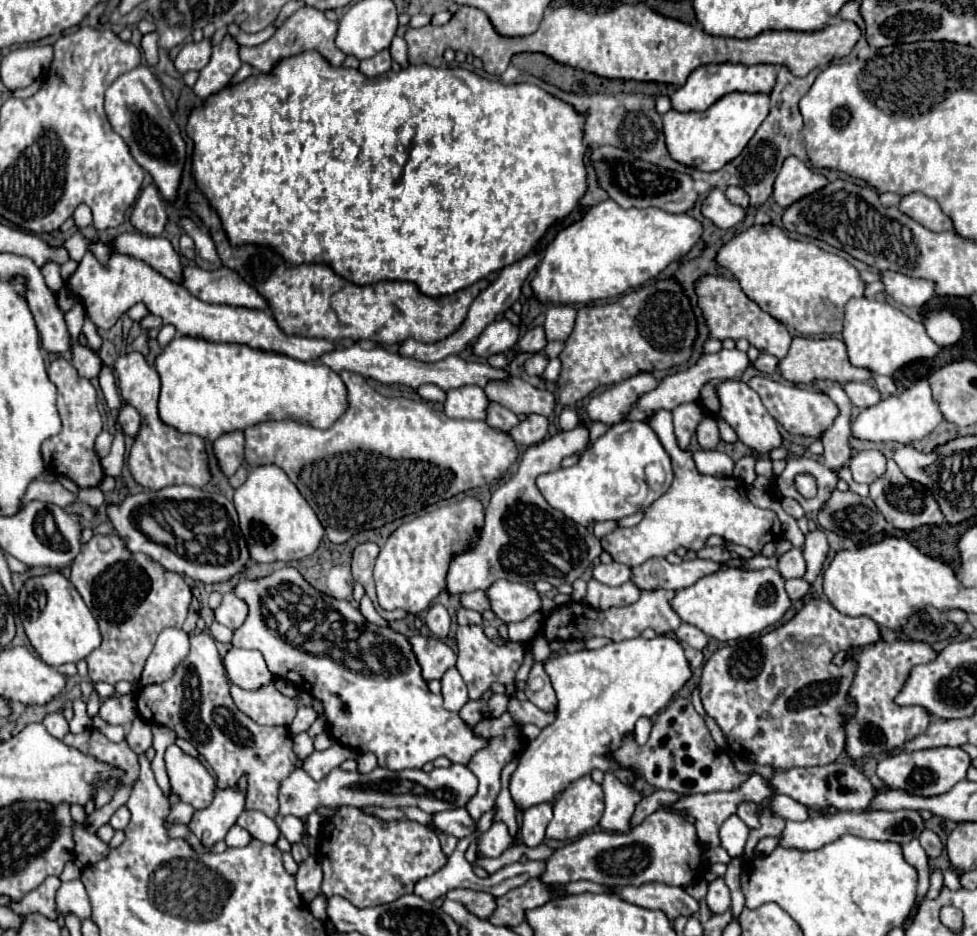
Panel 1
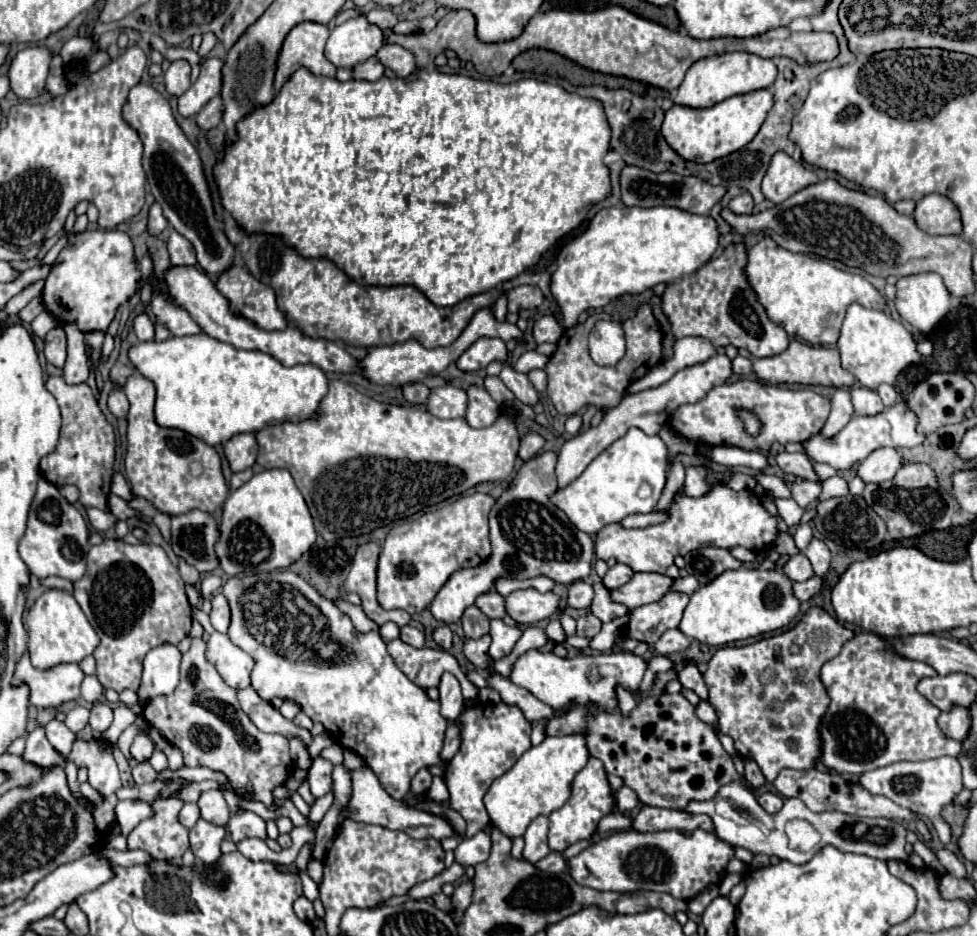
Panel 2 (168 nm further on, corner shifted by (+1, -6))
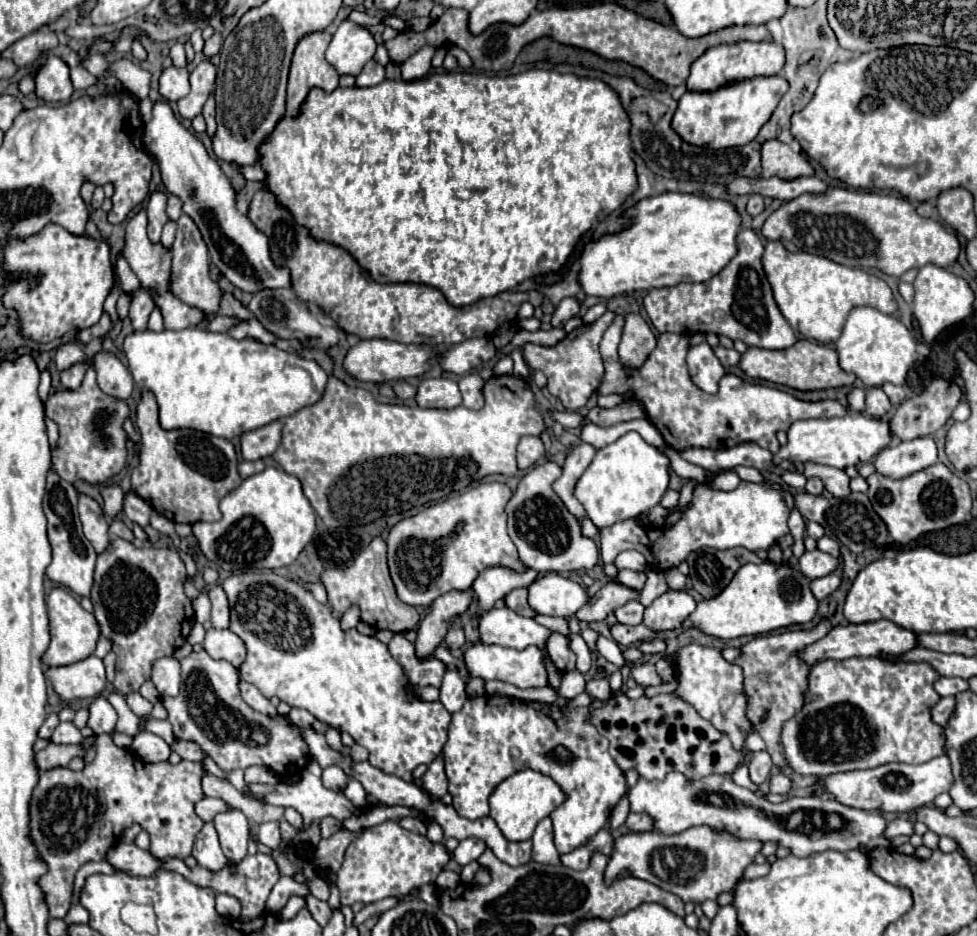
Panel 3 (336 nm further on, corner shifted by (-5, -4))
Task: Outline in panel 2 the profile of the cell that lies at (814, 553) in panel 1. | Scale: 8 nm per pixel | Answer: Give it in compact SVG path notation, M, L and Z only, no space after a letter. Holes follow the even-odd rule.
M812 539L810 545L804 549L804 555L810 559L810 563L814 567L814 573L824 577L828 567L830 567L830 551L828 551L828 547L822 541Z

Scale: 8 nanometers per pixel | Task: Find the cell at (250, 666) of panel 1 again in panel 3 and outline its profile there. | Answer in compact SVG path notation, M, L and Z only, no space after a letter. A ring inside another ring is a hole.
M208 629L202 645L212 659L224 659L236 669L240 669L246 659L246 645L230 629Z

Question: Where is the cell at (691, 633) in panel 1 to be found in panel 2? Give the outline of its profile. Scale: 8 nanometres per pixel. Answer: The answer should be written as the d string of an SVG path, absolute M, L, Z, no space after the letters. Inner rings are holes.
M668 629L656 643L654 643L654 651L660 655L670 655L676 651L684 651L688 649L690 639L680 631L680 629Z

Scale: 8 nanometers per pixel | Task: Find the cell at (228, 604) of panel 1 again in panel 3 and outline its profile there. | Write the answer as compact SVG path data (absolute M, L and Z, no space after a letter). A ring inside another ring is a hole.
M214 585L210 591L210 601L212 601L212 623L216 629L228 629L230 625L230 607L226 593L220 585Z

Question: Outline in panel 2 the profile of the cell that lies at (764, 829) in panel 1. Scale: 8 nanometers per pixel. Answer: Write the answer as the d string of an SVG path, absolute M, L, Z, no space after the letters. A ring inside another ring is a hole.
M762 791L762 793L758 795L758 803L760 803L768 813L776 813L776 811L782 807L784 797L780 797L780 793L776 793L776 791Z

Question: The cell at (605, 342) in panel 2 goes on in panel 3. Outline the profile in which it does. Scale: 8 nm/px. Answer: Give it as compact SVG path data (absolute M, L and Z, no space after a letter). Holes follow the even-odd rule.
M617 315L612 325L604 331L604 337L600 341L600 355L604 359L606 375L602 387L598 387L598 395L624 393L632 389L634 397L644 403L650 423L654 423L656 429L662 433L666 445L676 451L688 447L724 449L738 443L756 443L776 453L778 451L776 433L788 431L794 421L834 419L846 415L844 405L840 405L834 399L802 401L780 389L744 381L738 375L724 375L718 393L708 395L702 389L698 389L688 375L686 369L688 335L678 335L678 333L662 333L662 337L658 337L658 347L650 353L650 359L646 359L642 371L636 371L626 377L618 361L618 346L622 339L623 326L624 317Z

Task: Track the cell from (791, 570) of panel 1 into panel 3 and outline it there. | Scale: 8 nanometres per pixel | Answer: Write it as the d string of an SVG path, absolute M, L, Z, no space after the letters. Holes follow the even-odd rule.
M818 549L814 551L806 551L802 557L800 557L800 571L804 573L806 579L818 579L818 577L824 577L828 573L832 573L838 565L838 559L828 555L828 553L822 553Z

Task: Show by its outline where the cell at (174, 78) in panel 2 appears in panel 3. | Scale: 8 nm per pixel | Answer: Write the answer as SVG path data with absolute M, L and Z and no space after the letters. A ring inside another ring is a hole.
M168 67L160 75L160 93L166 101L178 101L190 93L190 71L186 67Z

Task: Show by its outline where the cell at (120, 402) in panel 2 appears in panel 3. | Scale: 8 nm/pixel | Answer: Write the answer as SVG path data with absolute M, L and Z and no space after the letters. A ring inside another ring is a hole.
M98 353L94 359L94 369L98 375L98 385L106 395L122 401L126 401L132 395L134 379L128 373L128 369L120 363L120 359L116 359L112 353Z

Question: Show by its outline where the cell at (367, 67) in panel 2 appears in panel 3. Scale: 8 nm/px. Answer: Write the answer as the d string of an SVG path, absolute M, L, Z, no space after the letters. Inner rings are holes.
M368 61L366 67L362 69L362 73L356 77L356 85L358 87L372 87L372 85L378 85L386 79L386 71L380 63L376 61Z

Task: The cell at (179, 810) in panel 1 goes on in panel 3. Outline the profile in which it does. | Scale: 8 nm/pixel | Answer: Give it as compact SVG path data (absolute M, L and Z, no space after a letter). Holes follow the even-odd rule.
M204 797L200 799L196 805L194 805L194 811L196 815L202 819L202 821L212 821L216 813L220 811L226 811L226 803L222 799L212 799L212 797Z

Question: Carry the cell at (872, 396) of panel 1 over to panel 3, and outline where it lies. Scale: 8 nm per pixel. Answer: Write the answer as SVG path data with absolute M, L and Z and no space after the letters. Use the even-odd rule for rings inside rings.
M880 387L866 389L866 413L870 417L884 417L892 411L892 403Z

